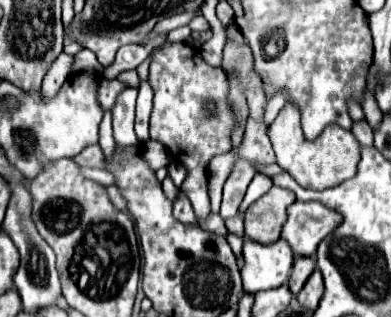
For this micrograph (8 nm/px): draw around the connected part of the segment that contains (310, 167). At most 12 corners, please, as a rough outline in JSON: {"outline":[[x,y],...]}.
{"outline":[[286,102],[268,134],[278,164],[304,188],[356,174],[360,142],[338,124],[306,140]]}

